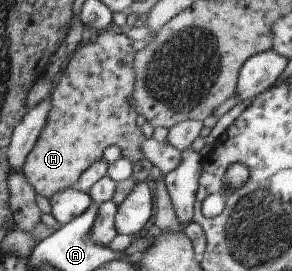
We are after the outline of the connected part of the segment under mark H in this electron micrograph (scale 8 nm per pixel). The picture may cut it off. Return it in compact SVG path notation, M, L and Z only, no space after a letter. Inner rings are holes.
M102 31L95 33L90 44L76 49L66 59L62 76L58 78L58 84L52 90L46 124L40 130L22 166L22 174L35 194L49 199L52 194L73 187L78 176L90 164L103 160L104 148L109 146L117 146L120 149L120 156L129 160L130 163L143 157L140 145L145 138L141 134L140 126L136 125L137 113L130 103L132 92L134 92L132 60L134 60L136 49L137 45L128 40L126 34Z

